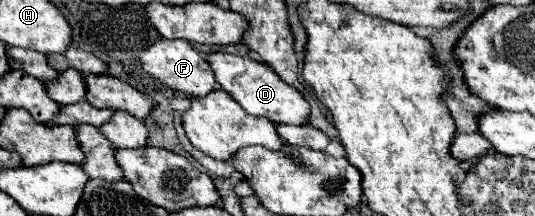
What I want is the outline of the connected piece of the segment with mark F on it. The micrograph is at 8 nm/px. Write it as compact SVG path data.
M159 40L159 42L155 42L153 46L149 46L147 50L141 52L141 64L147 74L151 74L153 78L171 86L173 90L185 92L187 96L199 98L199 96L207 96L209 92L219 88L213 68L207 62L207 58L203 54L199 54L195 50L195 46L187 40Z

